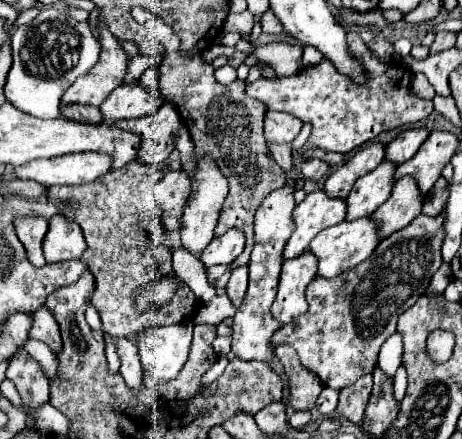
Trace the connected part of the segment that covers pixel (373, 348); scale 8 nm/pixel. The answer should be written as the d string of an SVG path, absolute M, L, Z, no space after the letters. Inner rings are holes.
M420 214L406 228L384 238L374 254L356 268L336 278L316 276L306 288L308 312L280 328L272 336L272 346L294 346L304 368L334 390L342 390L360 376L370 374L380 346L396 332L398 316L416 304L440 268L442 238L442 218ZM354 284L362 284L362 296Z

